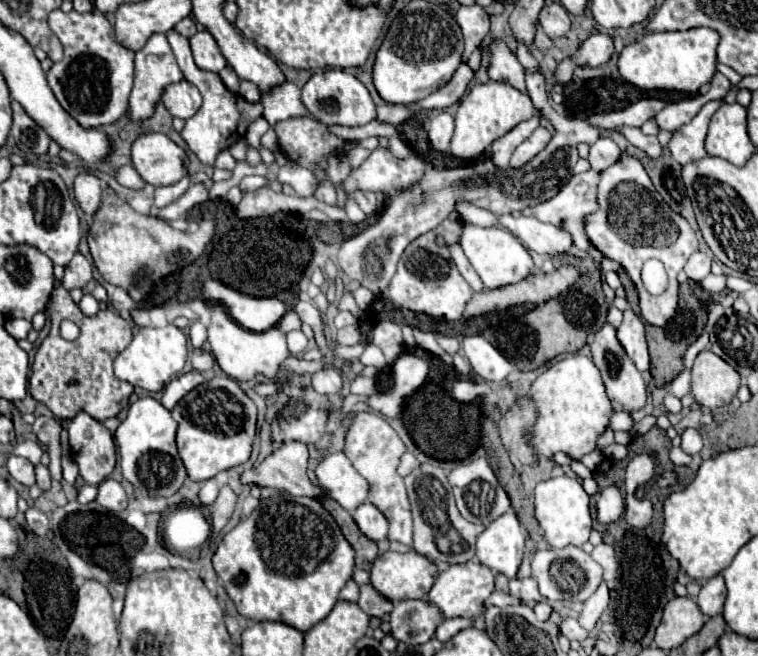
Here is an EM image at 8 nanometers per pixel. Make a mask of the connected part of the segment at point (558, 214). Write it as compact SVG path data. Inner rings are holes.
M587 170L587 172L583 172L583 174L575 174L575 176L559 190L557 196L553 196L553 198L547 200L547 202L541 202L541 204L537 204L537 206L525 208L523 214L525 214L525 216L533 216L533 218L537 218L537 220L541 220L541 222L547 222L547 224L555 224L555 226L565 228L567 232L573 234L575 246L577 246L579 250L587 250L587 248L591 248L591 242L589 242L589 238L587 238L585 232L583 232L583 218L585 218L587 214L591 214L591 212L597 210L597 198L595 198L595 196L597 196L597 190L595 190L597 180L599 180L599 174L593 172L593 170Z

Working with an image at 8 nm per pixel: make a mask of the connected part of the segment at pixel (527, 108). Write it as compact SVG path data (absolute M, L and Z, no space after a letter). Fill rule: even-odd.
M507 82L475 84L459 102L457 114L455 114L455 134L453 134L449 152L457 158L477 158L513 126L531 118L533 110L535 106L531 98Z

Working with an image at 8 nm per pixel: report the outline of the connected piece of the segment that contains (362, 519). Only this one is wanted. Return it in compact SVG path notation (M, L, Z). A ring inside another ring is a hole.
M365 502L357 510L353 510L353 520L357 522L359 530L367 538L371 538L375 542L387 538L387 522L385 522L385 516L371 502Z

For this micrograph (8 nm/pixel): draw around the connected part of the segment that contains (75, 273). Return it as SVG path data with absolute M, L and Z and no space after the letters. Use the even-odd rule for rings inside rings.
M77 252L69 266L65 266L65 276L63 276L63 286L67 290L71 288L83 288L91 280L91 264L89 260Z

